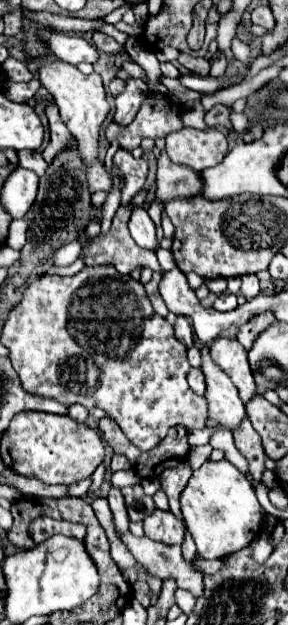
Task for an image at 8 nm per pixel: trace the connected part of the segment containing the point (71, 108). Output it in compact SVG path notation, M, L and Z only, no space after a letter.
M48 61L48 63L42 63L38 67L38 79L40 79L42 87L46 87L48 93L54 97L54 101L56 101L56 105L60 109L62 121L66 123L70 133L80 143L80 155L82 155L84 163L88 165L90 193L94 193L94 191L108 191L112 187L112 179L110 179L108 171L104 169L104 165L96 157L96 151L98 151L98 131L100 131L100 125L106 119L108 111L110 111L110 105L106 103L106 93L104 93L102 77L98 73L84 75L82 71L78 71L76 65L68 65L64 61Z

